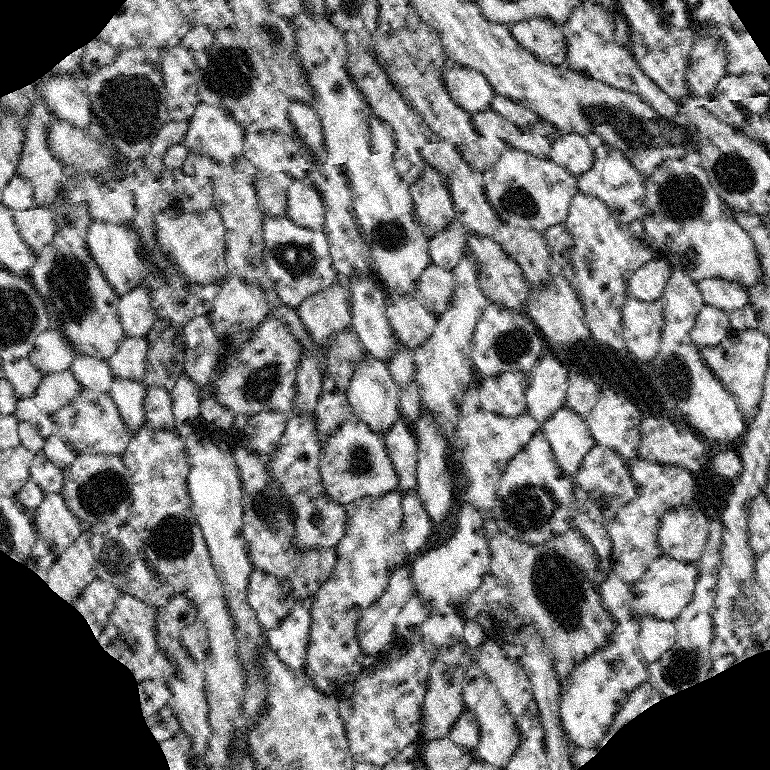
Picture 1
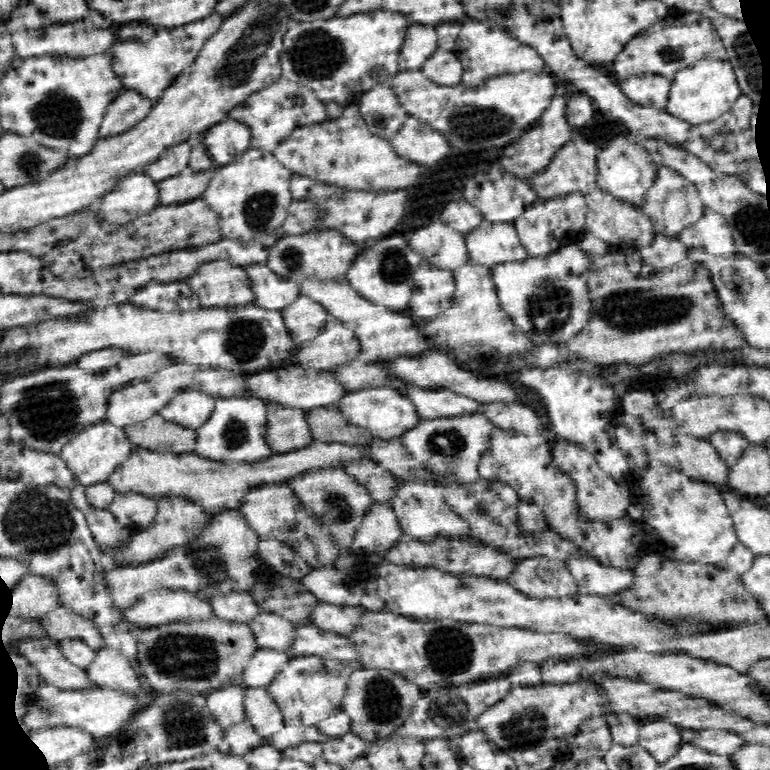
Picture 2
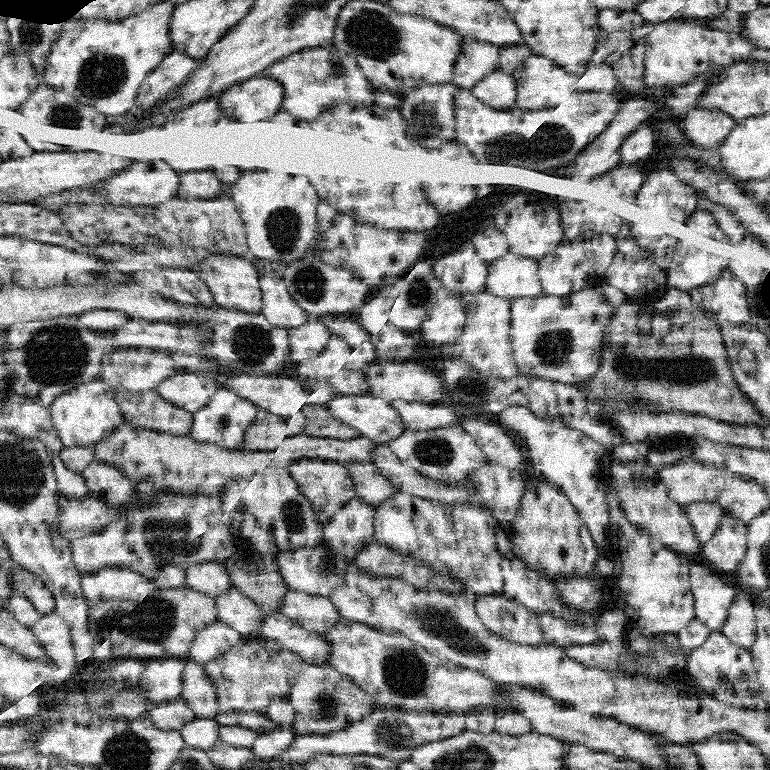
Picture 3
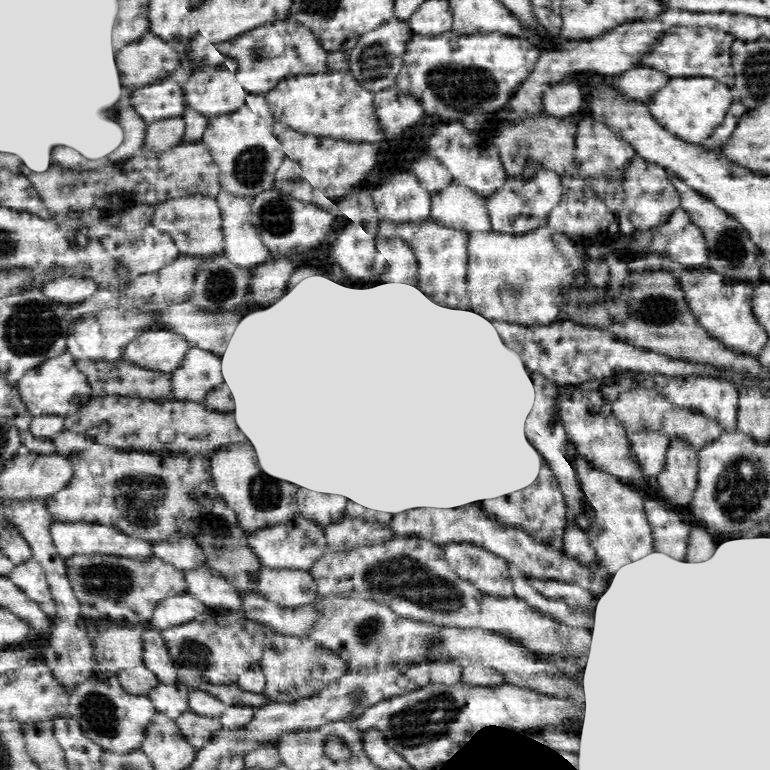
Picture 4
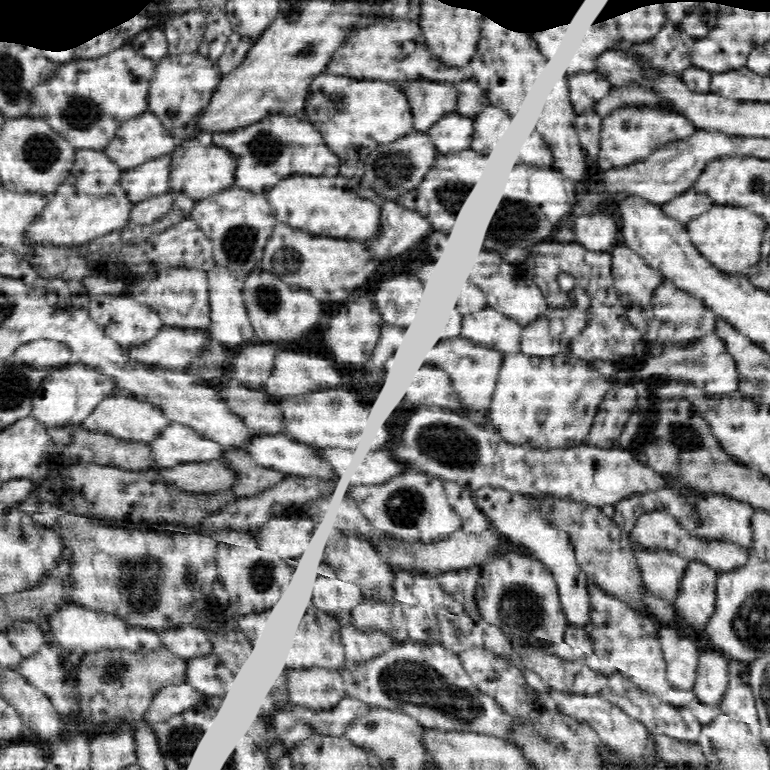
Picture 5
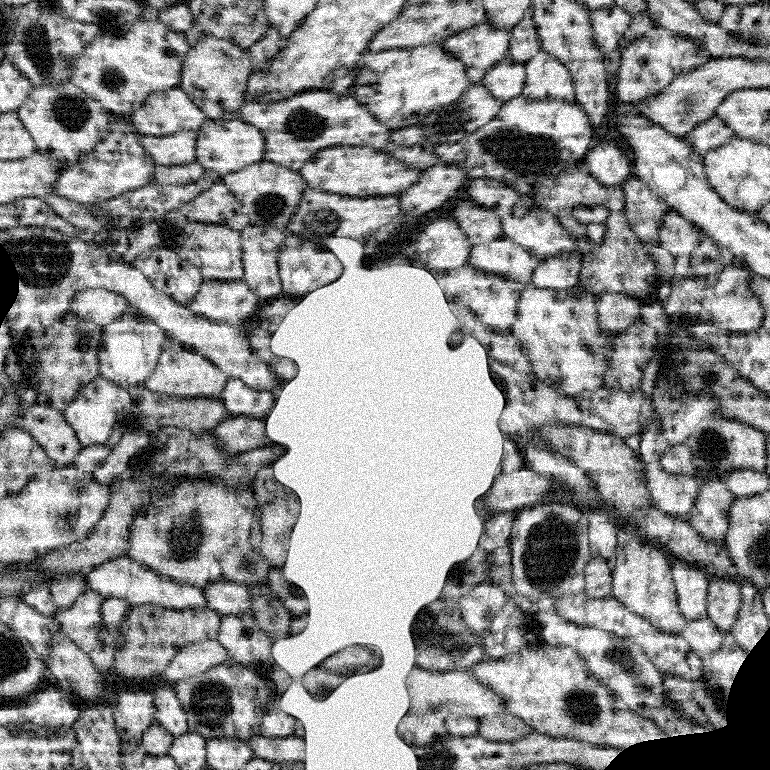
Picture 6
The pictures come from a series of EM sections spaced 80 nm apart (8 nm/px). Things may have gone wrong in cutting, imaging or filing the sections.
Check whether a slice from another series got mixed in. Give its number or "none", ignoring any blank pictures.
none

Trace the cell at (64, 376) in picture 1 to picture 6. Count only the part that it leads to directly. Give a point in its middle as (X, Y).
(169, 712)

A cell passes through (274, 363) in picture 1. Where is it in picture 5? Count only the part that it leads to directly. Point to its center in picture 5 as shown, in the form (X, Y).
(288, 538)

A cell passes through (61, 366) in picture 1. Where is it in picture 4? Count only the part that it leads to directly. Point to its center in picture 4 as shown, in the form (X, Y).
(116, 648)

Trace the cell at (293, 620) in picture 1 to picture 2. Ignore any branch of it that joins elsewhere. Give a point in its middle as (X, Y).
(592, 577)

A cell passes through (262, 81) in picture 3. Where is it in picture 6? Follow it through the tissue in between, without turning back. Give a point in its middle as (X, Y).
(225, 145)

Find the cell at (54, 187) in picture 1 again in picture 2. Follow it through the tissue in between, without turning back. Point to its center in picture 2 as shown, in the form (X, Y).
(63, 623)

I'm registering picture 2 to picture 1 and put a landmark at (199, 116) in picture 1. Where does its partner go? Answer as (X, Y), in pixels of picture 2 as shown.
(69, 453)

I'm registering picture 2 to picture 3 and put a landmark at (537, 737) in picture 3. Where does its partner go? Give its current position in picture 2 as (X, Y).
(593, 686)

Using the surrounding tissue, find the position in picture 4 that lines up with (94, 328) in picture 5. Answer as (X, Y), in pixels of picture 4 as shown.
(110, 264)

